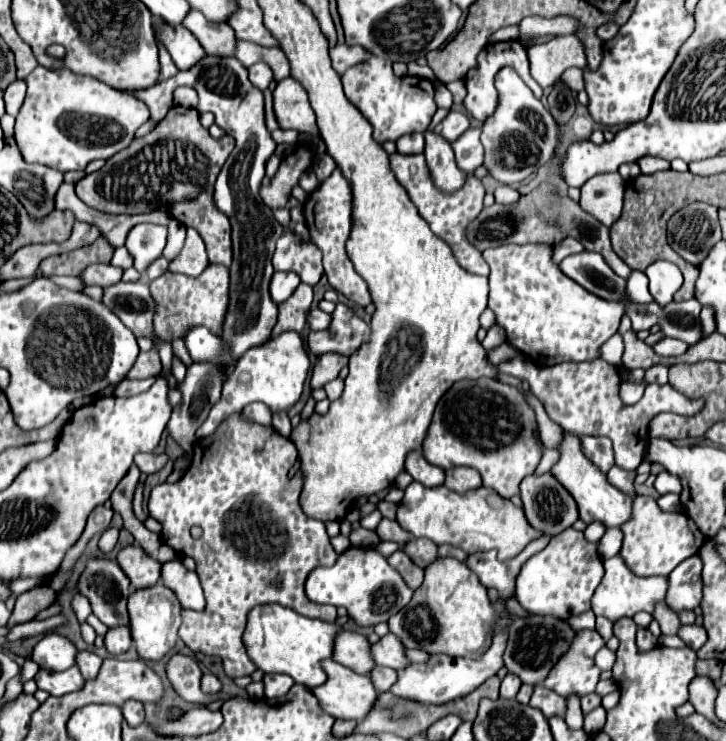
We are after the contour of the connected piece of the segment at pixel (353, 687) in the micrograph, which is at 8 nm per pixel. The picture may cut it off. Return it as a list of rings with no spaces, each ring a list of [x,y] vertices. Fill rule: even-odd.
[[[326,659],[322,669],[326,671],[326,683],[312,689],[320,707],[336,719],[364,719],[378,695],[372,681],[332,659]]]

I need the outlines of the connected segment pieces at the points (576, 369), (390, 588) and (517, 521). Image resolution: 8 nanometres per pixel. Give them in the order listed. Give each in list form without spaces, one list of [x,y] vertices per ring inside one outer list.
[[[518,353],[516,357],[498,363],[496,369],[500,373],[528,381],[530,391],[544,405],[548,417],[556,421],[562,429],[574,435],[610,437],[614,443],[616,465],[626,471],[634,471],[642,463],[648,445],[648,423],[654,415],[662,411],[670,411],[678,415],[694,415],[702,409],[700,399],[690,401],[670,385],[646,385],[646,391],[638,403],[624,405],[618,397],[618,383],[620,383],[618,371],[614,365],[602,359],[592,359],[586,363],[558,363],[544,366],[528,361],[526,355]]]
[[[350,547],[338,557],[336,565],[318,567],[308,575],[306,595],[314,603],[346,607],[348,615],[358,625],[372,627],[382,621],[388,621],[402,607],[406,607],[406,603],[412,599],[412,589],[404,583],[404,579],[398,575],[398,571],[388,565],[386,557],[382,557],[374,549]]]
[[[412,481],[406,487],[406,495],[398,505],[396,521],[404,531],[414,537],[426,537],[436,545],[448,543],[460,547],[468,555],[478,551],[498,551],[498,559],[506,561],[518,555],[530,541],[538,539],[542,533],[530,527],[524,511],[512,505],[510,499],[502,499],[494,489],[478,487],[462,495],[450,491],[448,487],[424,487]]]

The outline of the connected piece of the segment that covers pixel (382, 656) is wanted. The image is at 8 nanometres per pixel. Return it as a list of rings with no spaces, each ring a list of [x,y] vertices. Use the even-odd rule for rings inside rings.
[[[386,633],[378,643],[372,645],[372,655],[376,665],[392,667],[392,669],[404,669],[410,661],[402,653],[402,643],[394,633]]]

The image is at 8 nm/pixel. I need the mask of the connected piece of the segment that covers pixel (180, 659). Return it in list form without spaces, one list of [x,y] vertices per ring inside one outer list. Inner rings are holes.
[[[180,653],[172,655],[166,663],[166,677],[184,701],[198,705],[206,705],[210,701],[210,697],[200,691],[202,671],[192,657]]]

